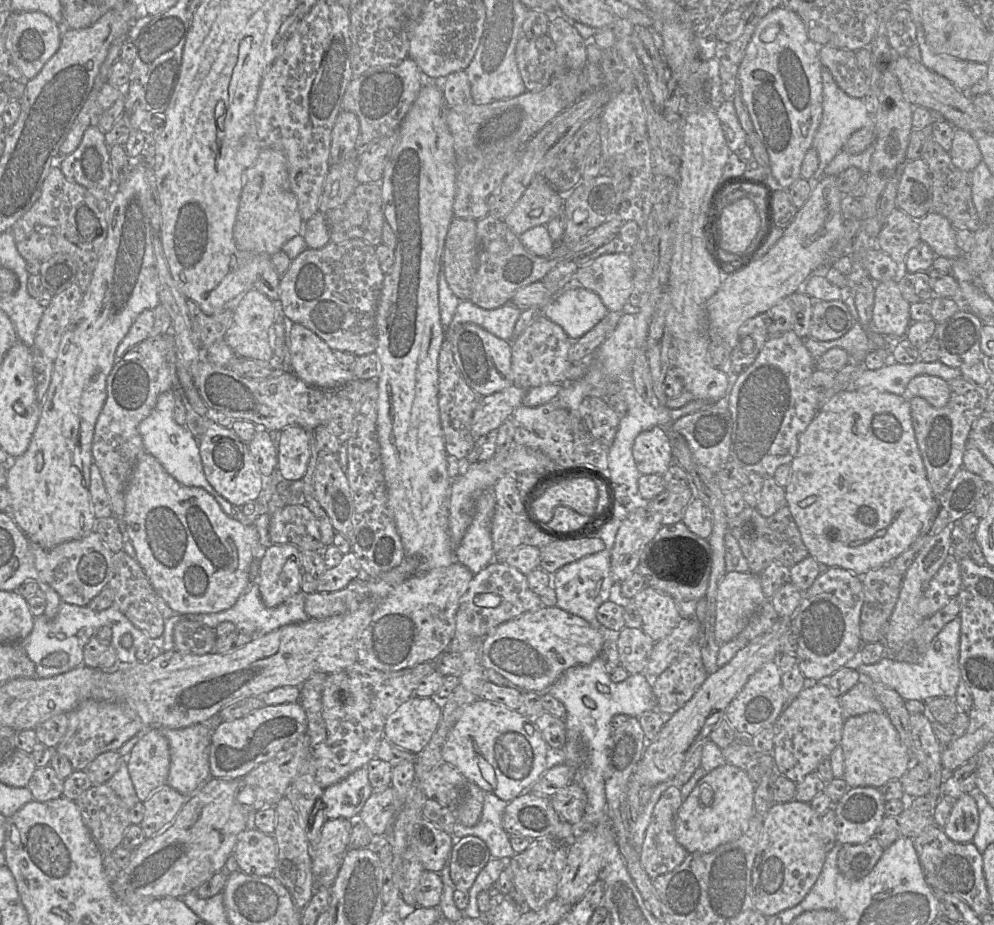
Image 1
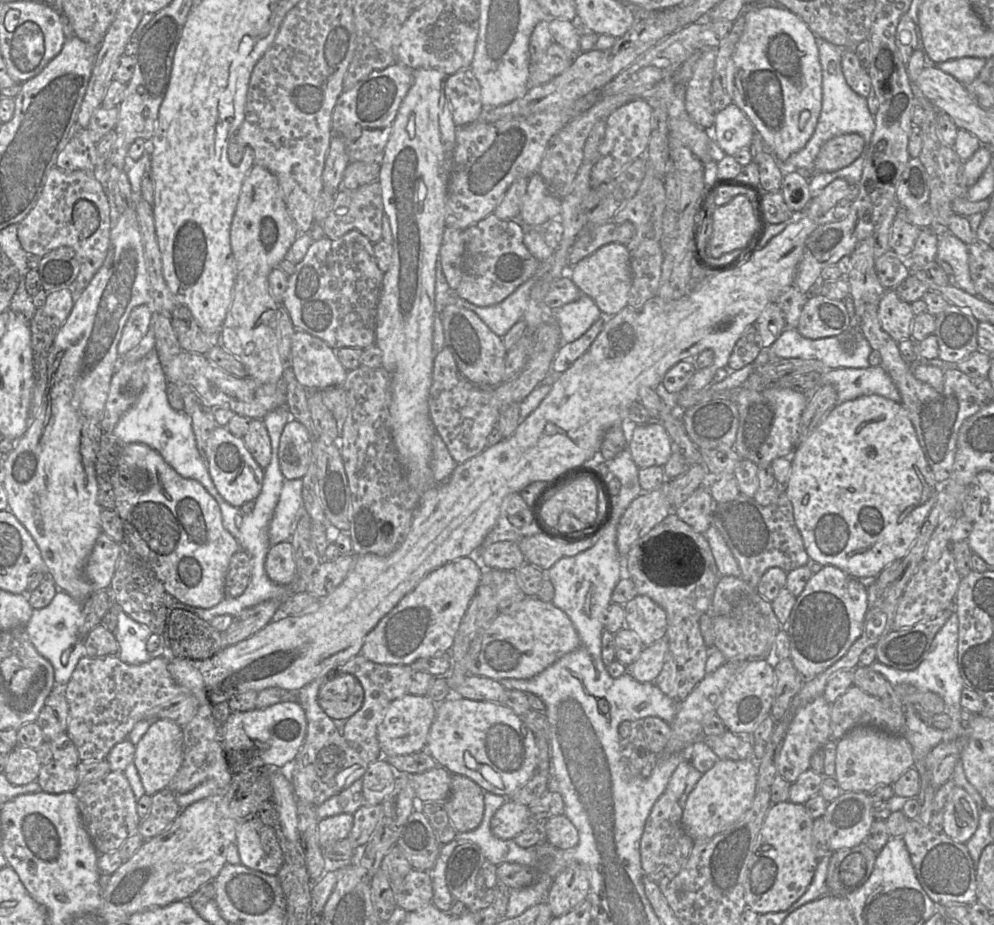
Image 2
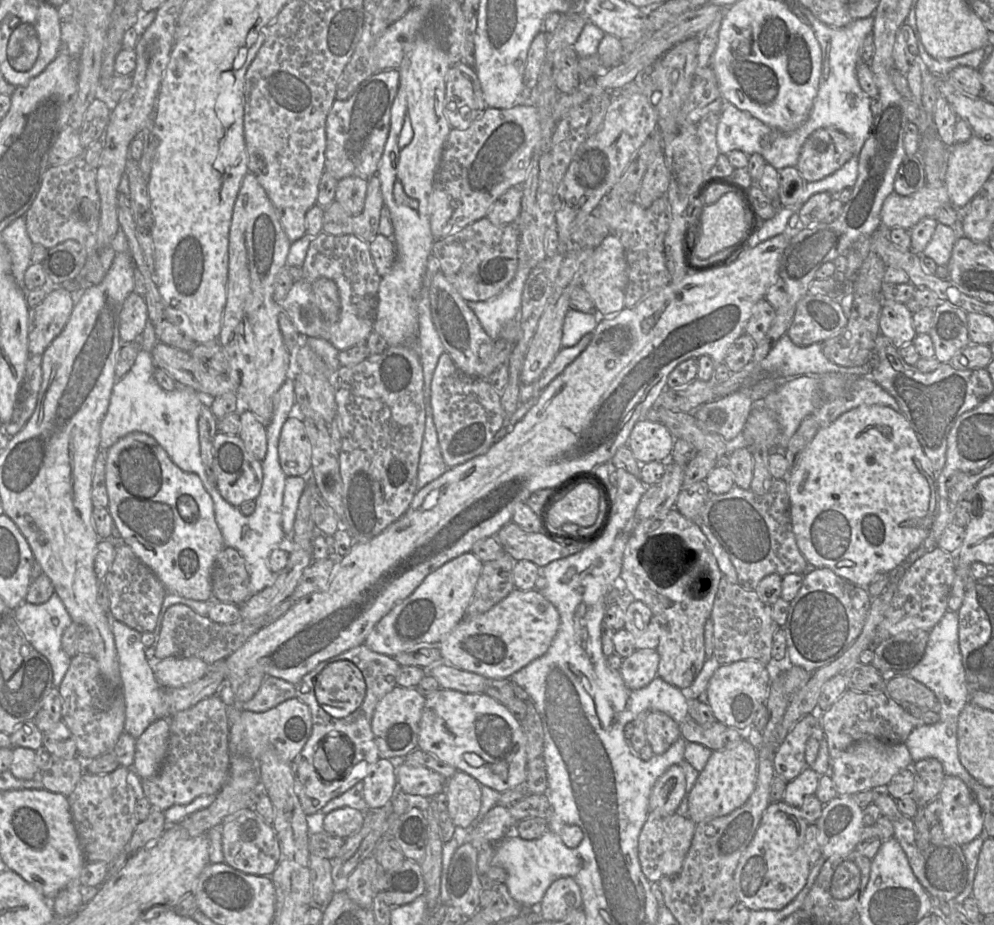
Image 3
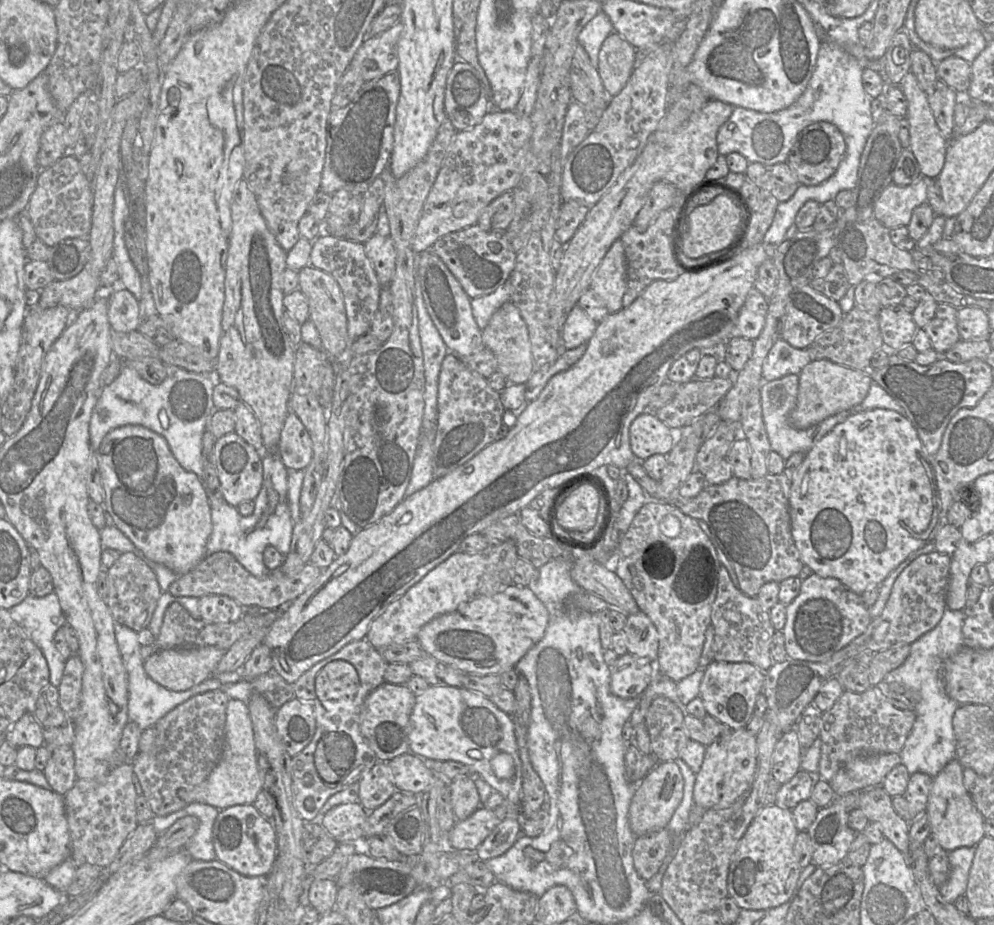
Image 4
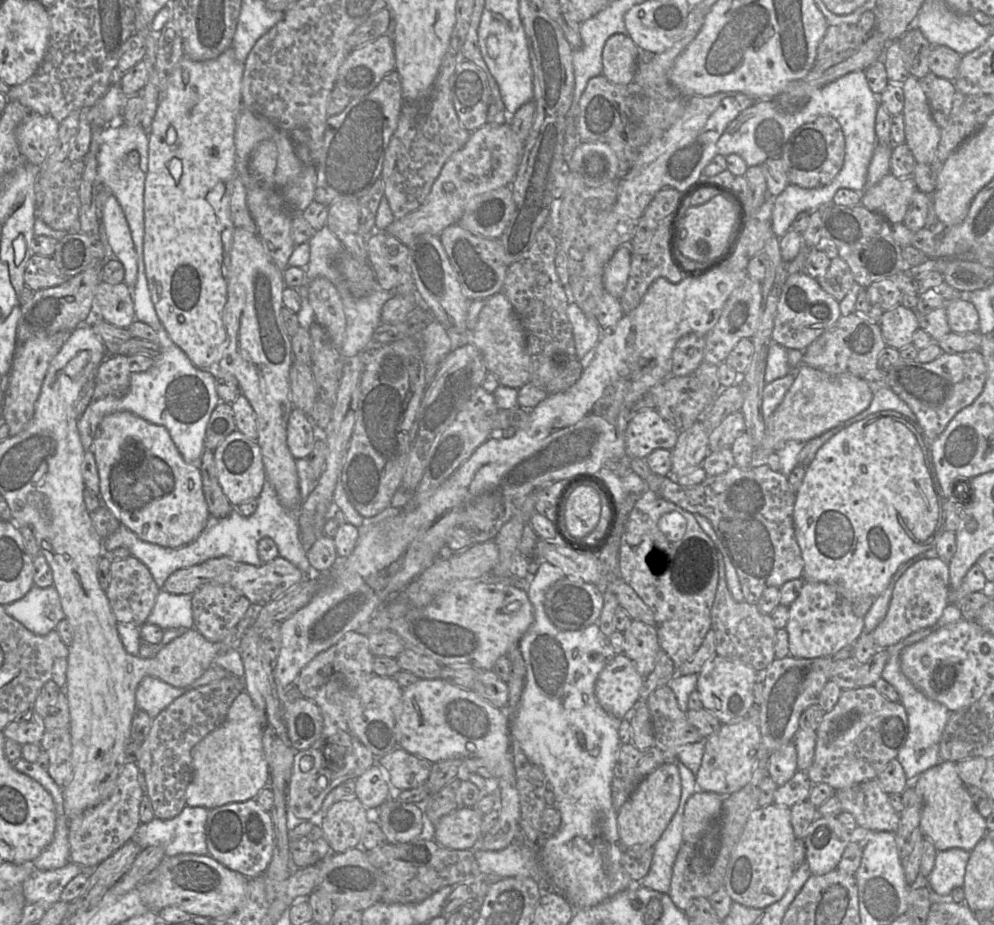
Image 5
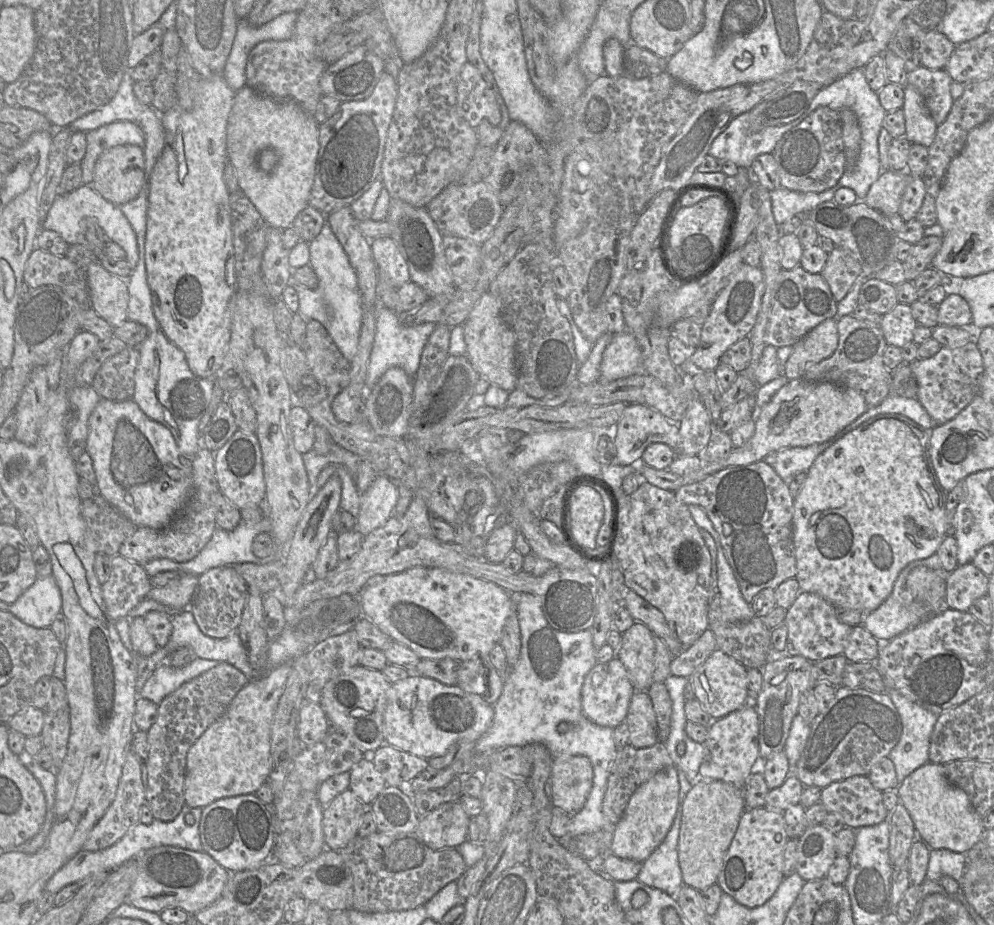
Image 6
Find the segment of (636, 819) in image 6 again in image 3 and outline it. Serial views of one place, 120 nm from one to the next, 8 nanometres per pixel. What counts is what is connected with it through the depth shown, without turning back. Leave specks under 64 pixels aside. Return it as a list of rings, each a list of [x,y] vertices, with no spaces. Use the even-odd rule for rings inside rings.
[[[680,765],[669,767],[656,781],[649,797],[649,810],[661,815],[675,813],[686,790],[685,773]]]

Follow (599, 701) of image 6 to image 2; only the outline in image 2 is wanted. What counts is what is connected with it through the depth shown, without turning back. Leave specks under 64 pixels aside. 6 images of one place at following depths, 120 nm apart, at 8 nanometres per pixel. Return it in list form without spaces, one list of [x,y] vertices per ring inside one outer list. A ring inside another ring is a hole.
[[[665,637],[644,646],[639,657],[631,665],[626,666],[626,672],[638,682],[653,683],[662,670],[666,652]]]

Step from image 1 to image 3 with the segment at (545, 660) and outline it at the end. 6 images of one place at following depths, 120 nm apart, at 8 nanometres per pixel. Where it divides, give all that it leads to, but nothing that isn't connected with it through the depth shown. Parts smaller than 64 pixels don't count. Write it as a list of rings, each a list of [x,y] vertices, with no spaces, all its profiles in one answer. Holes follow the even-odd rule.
[[[514,588],[485,613],[463,620],[439,643],[442,660],[450,665],[484,676],[508,678],[544,655],[555,638],[560,615],[541,592]]]

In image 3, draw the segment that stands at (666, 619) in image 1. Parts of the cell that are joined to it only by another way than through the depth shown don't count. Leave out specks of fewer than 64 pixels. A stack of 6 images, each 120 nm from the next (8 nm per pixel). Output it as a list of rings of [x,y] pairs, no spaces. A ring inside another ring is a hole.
[[[632,600],[626,605],[624,628],[637,650],[657,649],[660,626],[652,611],[643,602]]]

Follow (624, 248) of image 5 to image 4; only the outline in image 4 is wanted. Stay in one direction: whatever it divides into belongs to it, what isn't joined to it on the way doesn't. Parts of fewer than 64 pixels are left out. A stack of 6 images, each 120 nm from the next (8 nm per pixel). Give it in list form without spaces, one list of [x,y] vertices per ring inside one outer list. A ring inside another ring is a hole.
[[[615,240],[592,276],[590,289],[598,294],[610,314],[623,308],[627,265],[623,242]]]

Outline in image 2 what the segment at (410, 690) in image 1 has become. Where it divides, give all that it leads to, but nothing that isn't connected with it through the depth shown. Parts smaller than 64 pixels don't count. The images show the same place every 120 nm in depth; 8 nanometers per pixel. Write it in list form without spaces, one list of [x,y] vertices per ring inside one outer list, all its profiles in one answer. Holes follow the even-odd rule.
[[[358,654],[298,690],[297,700],[307,717],[307,733],[303,745],[289,769],[299,801],[307,802],[318,808],[326,800],[362,778],[369,765],[383,755],[377,736],[378,727],[384,720],[390,704],[409,693],[413,673],[411,665],[378,664],[362,654]],[[338,673],[354,675],[364,689],[364,701],[361,708],[349,718],[333,719],[318,703],[320,687]],[[329,745],[336,745],[343,751],[343,763],[322,763],[320,752]]]

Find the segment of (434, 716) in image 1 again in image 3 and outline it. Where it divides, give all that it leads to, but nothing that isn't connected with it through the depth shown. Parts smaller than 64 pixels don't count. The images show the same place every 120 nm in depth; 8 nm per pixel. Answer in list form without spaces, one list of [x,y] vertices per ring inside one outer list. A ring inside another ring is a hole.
[[[398,685],[379,701],[372,717],[371,729],[380,758],[400,761],[410,752],[418,749],[418,732],[424,704],[425,697],[416,688]]]

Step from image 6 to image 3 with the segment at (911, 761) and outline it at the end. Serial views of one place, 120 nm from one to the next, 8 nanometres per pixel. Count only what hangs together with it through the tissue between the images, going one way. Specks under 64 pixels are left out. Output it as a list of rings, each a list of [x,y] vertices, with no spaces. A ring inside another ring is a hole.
[[[946,611],[941,620],[930,630],[924,655],[917,665],[909,670],[885,671],[882,673],[882,678],[889,681],[900,676],[910,677],[928,687],[935,694],[940,704],[939,720],[932,725],[915,727],[905,744],[913,763],[927,758],[935,758],[941,763],[945,777],[958,777],[971,790],[973,784],[977,781],[963,767],[958,754],[958,718],[962,709],[970,700],[971,694],[962,665],[958,623],[958,613]]]

